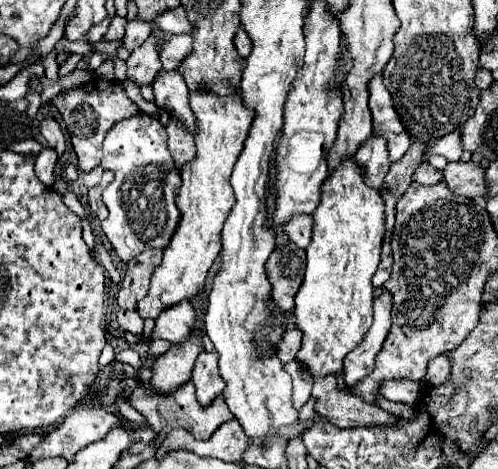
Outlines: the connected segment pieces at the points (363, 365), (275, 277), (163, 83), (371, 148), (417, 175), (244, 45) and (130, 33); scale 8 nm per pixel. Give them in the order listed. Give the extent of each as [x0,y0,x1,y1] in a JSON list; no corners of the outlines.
[[344,292,392,386],[266,242,306,314],[152,70,194,134],[354,136,391,190],[412,162,444,184],[234,28,252,58],[124,22,148,50]]

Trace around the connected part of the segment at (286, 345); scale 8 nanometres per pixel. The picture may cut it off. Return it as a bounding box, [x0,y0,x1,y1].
[276,328,302,364]

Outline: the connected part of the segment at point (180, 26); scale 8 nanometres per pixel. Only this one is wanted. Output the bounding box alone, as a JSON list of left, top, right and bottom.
[154,6,192,34]

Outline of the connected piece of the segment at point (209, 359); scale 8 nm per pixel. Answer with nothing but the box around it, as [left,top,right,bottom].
[192,352,226,406]

